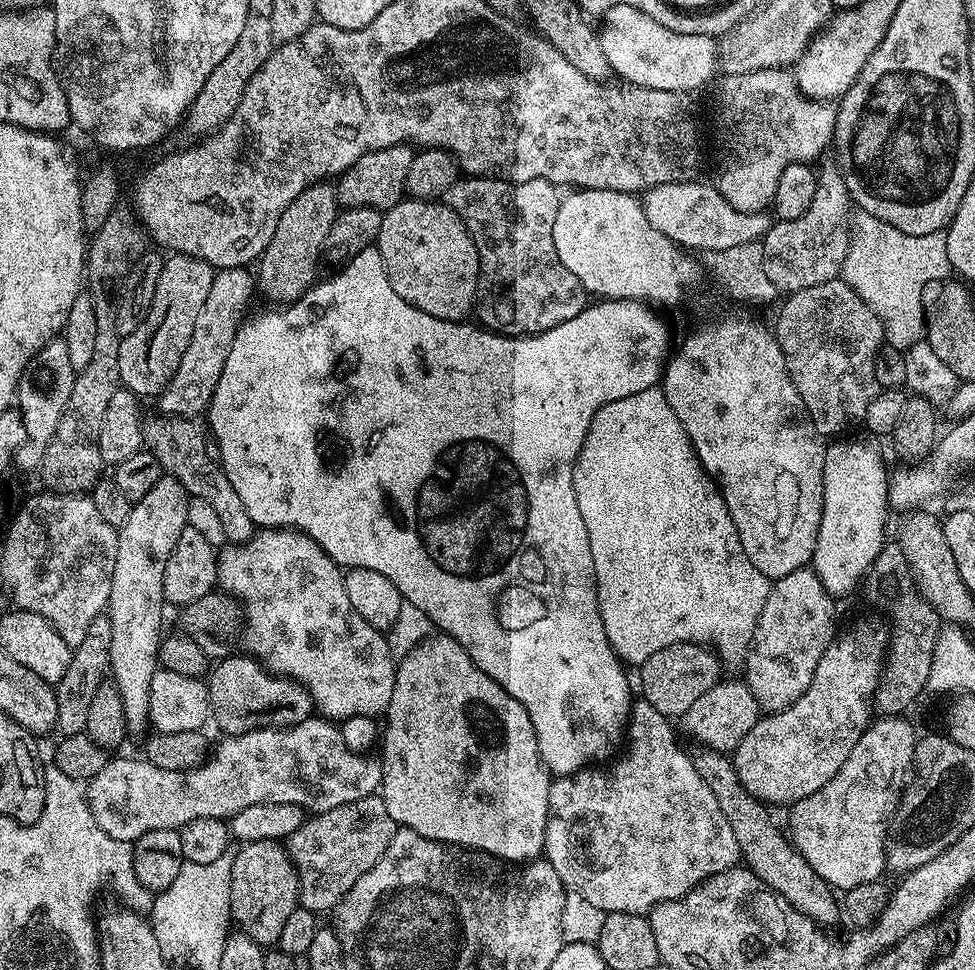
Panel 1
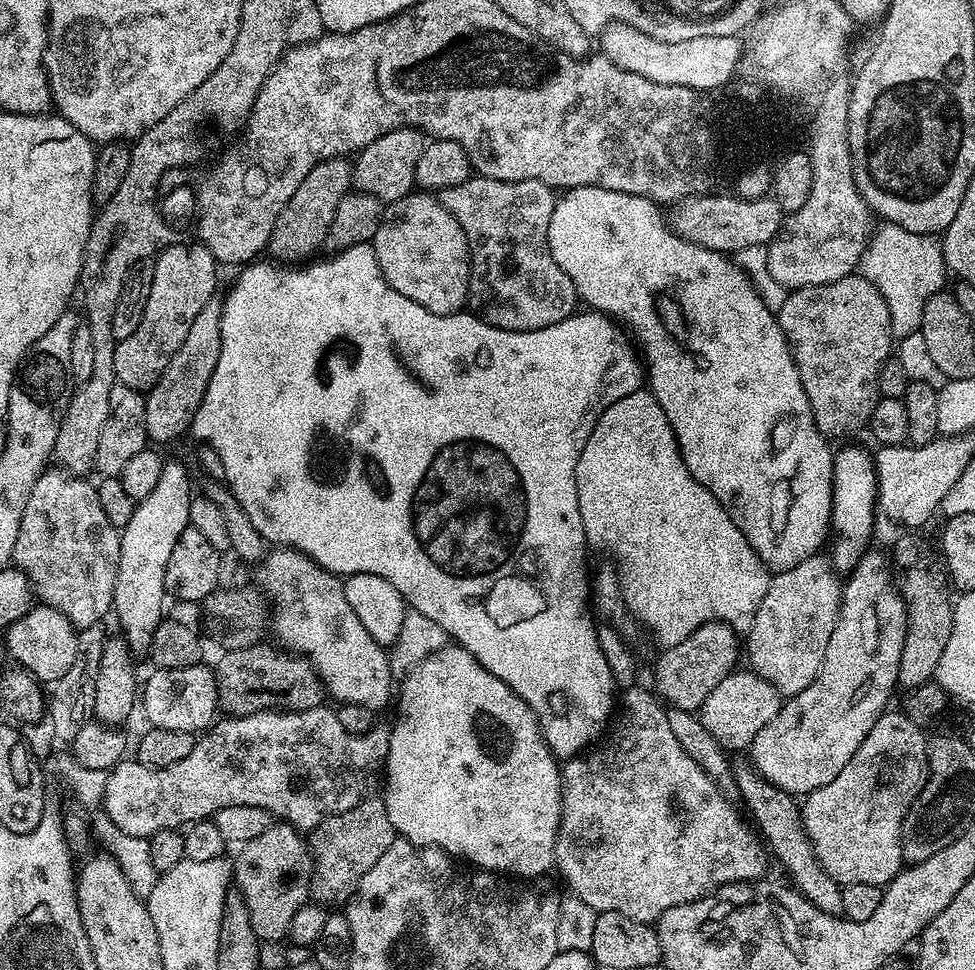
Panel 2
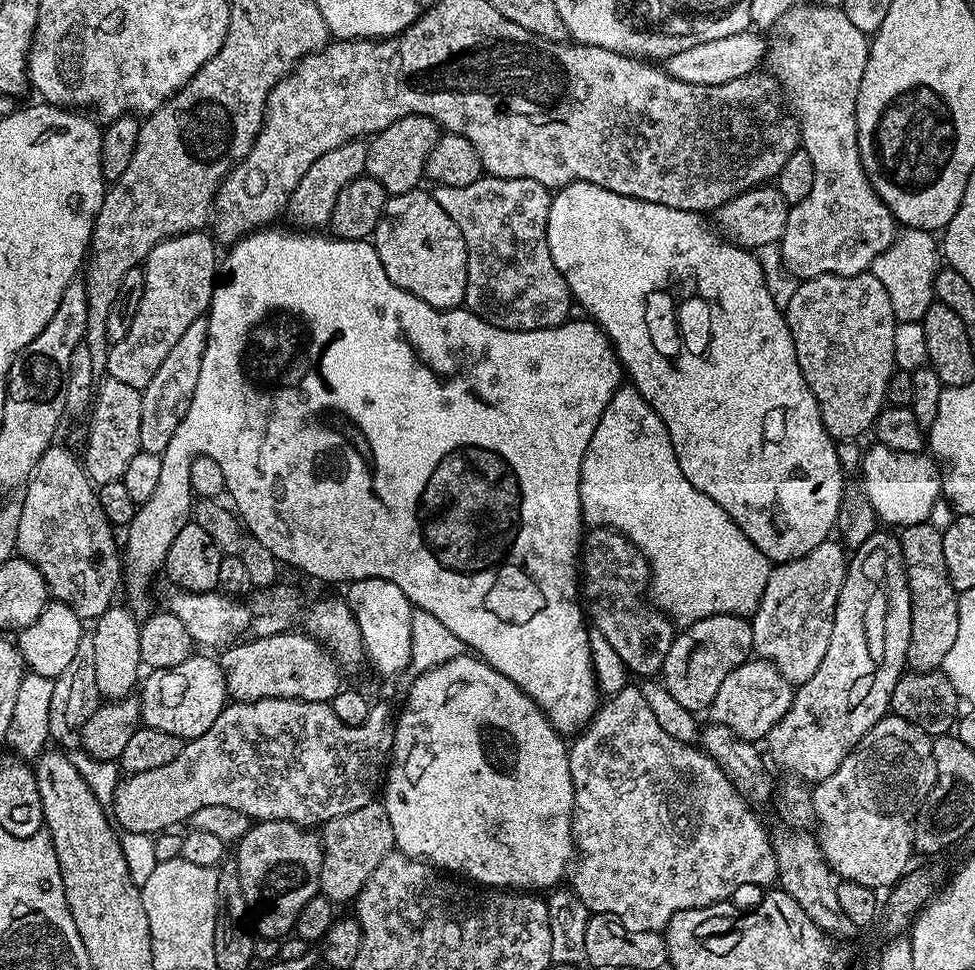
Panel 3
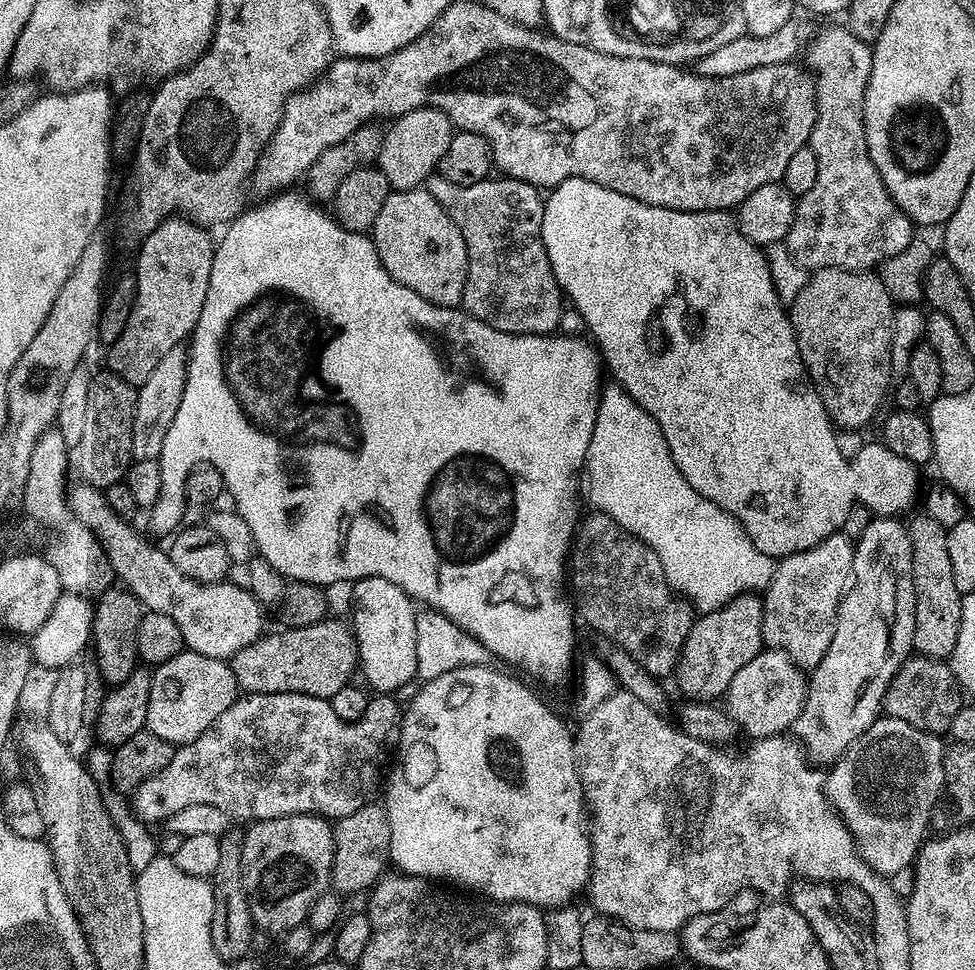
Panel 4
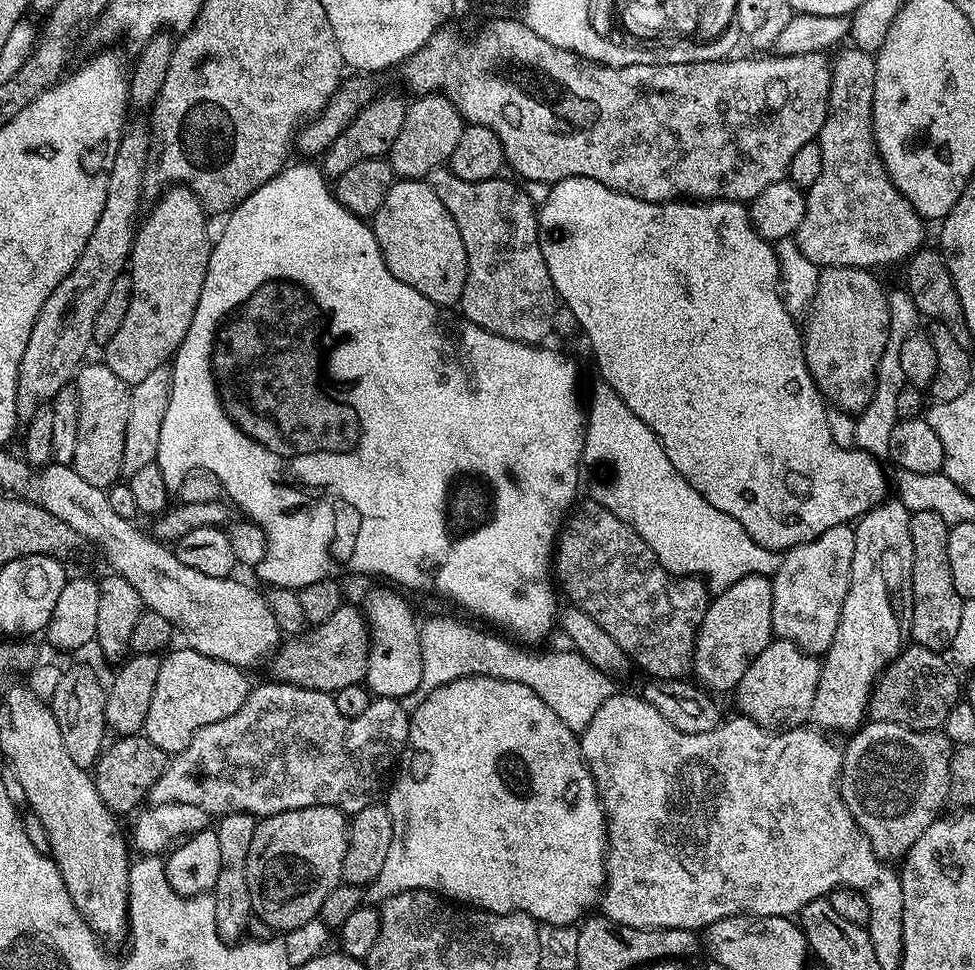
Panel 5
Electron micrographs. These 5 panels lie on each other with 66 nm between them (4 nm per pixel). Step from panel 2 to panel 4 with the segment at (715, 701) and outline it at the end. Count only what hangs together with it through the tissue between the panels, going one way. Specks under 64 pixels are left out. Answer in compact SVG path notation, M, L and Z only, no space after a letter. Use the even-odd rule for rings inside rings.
M765 647L752 661L746 662L730 681L722 697L723 707L741 733L748 738L778 736L787 733L800 717L808 693L805 669L800 668L781 648Z

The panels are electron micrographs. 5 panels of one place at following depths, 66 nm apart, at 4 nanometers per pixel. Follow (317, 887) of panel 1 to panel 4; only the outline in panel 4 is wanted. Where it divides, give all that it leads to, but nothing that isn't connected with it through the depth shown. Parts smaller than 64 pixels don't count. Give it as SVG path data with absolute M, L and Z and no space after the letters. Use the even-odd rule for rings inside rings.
M373 802L362 806L348 817L335 821L334 862L332 863L331 887L341 894L364 892L375 888L376 881L385 875L390 861L390 818L383 803Z

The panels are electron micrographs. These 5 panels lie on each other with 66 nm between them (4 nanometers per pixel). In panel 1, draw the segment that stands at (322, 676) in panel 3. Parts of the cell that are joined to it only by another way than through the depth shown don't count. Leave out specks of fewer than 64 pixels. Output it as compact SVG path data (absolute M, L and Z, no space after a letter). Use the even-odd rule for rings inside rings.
M247 654L239 655L217 659L206 676L210 716L214 724L216 720L221 733L232 736L256 728L285 728L313 715L312 698L303 684L268 671L259 660Z

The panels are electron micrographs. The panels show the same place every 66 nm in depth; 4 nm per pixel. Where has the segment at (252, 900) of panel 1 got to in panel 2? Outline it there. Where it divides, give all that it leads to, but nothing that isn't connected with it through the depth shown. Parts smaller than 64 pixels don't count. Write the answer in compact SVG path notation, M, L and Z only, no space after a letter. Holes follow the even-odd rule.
M274 822L258 838L250 838L250 842L239 845L237 856L234 856L234 884L246 902L246 910L250 910L250 926L254 926L254 934L263 940L283 941L290 930L290 922L298 911L298 906L309 903L312 887L312 849L307 839L296 828L287 822Z

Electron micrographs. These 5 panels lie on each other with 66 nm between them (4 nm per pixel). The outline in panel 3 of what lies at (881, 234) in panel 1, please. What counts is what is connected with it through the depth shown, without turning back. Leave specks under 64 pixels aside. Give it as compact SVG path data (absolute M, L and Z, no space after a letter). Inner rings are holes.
M904 228L897 235L896 241L886 251L878 254L878 258L872 263L870 271L876 275L878 282L886 286L886 294L890 294L890 306L894 306L894 314L899 323L914 323L923 321L926 310L934 303L936 291L934 290L934 278L942 267L942 248L937 237L930 232L923 232L917 228Z

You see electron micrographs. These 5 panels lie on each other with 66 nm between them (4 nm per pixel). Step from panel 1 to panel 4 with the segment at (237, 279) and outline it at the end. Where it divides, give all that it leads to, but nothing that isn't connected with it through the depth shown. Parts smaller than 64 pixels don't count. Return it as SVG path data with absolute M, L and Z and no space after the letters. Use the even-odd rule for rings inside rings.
M181 346L170 350L154 366L150 378L139 385L136 394L136 413L134 414L134 430L130 430L130 454L133 460L159 460L162 454L162 442L166 442L166 433L170 430L170 422L174 422L174 414L178 414L178 402L182 402L182 390L186 386L186 370L188 369L188 349Z

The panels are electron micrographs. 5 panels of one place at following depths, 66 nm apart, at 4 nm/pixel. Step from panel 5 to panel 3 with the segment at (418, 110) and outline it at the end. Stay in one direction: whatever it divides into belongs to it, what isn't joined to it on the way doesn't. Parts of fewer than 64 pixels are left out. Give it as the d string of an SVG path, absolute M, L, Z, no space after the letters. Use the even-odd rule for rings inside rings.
M429 116L398 118L398 122L386 126L386 130L376 133L367 141L366 174L376 179L388 196L417 191L421 187L420 180L425 179L426 158L430 158L430 150L434 150L434 144L441 134L440 125L435 124Z

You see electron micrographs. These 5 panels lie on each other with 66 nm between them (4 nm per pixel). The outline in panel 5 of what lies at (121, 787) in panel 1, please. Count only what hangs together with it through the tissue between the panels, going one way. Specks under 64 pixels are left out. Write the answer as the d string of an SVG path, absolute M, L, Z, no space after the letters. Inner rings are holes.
M280 681L267 683L255 685L246 702L228 718L202 726L190 746L169 759L162 778L148 792L153 805L189 803L202 807L212 816L250 813L257 818L326 805L353 816L379 799L386 774L393 771L407 748L410 714L399 700L375 697L365 713L350 719L339 713L335 697L329 692Z

